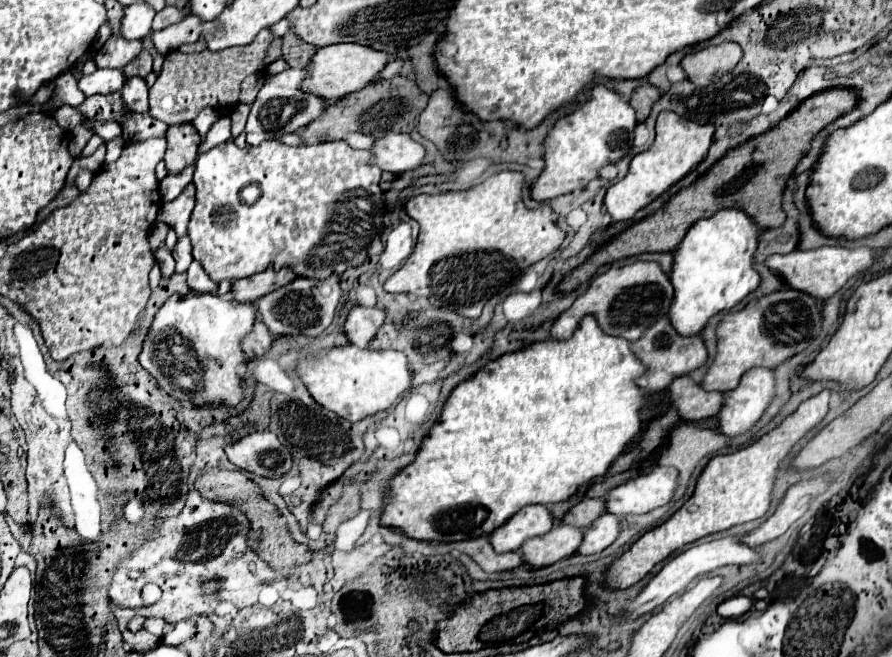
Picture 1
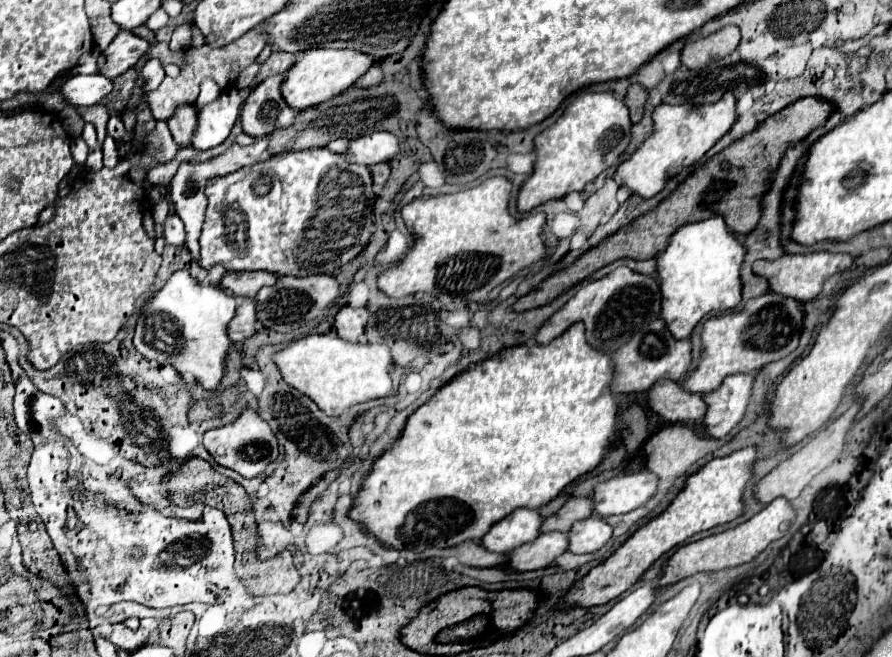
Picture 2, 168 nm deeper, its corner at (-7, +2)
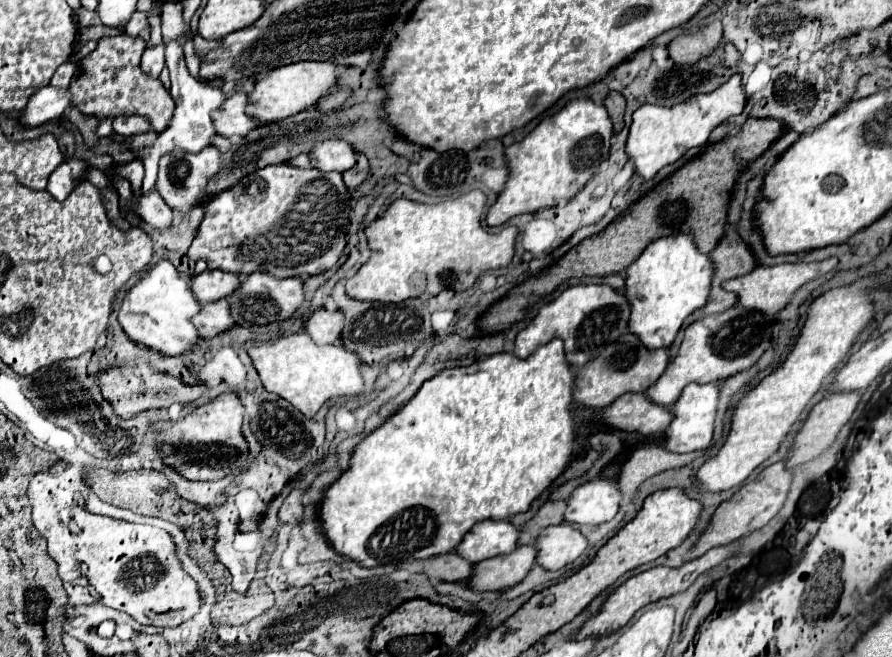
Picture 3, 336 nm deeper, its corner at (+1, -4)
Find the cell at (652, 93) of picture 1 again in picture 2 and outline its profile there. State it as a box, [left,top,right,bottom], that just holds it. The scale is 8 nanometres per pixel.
[625,85,647,123]

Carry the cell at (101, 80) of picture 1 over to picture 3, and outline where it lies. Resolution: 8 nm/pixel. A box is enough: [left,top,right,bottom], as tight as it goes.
[21,87,71,127]

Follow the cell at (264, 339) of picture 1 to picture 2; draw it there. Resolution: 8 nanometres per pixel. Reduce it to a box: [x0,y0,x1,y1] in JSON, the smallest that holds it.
[229,301,259,343]

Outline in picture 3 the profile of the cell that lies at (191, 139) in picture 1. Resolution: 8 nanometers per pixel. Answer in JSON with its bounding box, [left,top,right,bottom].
[69,35,175,133]

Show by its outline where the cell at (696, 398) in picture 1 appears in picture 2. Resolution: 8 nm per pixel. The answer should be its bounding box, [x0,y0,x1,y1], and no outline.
[647,381,705,423]

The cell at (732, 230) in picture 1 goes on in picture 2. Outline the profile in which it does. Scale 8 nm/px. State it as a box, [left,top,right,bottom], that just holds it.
[657,217,745,339]

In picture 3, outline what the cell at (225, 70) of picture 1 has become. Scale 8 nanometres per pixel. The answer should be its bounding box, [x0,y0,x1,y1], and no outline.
[113,115,151,135]

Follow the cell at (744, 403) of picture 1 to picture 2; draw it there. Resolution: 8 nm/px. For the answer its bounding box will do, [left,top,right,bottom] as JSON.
[701,373,753,439]

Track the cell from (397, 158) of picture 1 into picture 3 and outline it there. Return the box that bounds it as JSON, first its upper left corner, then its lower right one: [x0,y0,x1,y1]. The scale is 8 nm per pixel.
[311,141,355,173]

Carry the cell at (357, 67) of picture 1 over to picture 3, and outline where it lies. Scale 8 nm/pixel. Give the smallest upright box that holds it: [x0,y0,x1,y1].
[247,61,339,123]

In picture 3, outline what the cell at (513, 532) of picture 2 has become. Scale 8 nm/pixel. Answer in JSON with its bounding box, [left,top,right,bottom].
[457,521,519,563]

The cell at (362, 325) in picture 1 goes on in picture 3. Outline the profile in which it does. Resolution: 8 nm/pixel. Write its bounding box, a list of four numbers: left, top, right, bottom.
[305,309,345,345]

